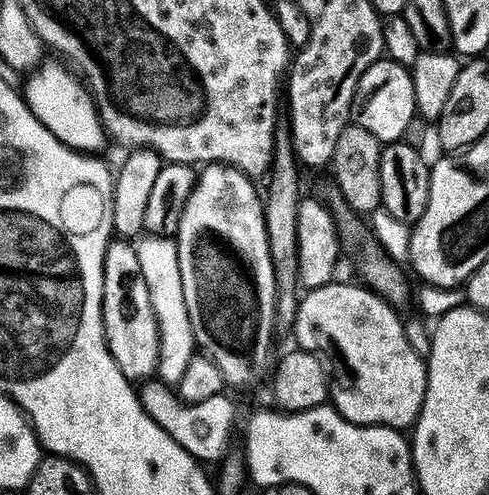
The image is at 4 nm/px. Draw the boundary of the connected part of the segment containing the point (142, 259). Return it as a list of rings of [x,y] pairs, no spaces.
[[[146,237],[141,240],[141,243],[142,248],[138,251],[138,267],[142,270],[139,271],[140,278],[145,281],[150,290],[150,300],[154,306],[156,323],[161,333],[162,347],[158,377],[166,386],[176,387],[185,377],[185,373],[196,355],[193,327],[189,321],[188,308],[184,299],[184,282],[180,271],[180,257],[173,238]]]

